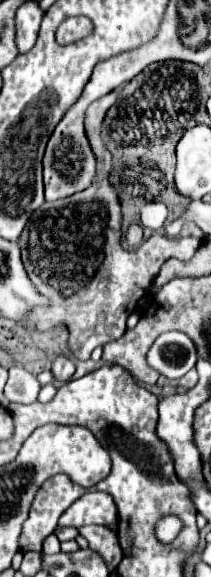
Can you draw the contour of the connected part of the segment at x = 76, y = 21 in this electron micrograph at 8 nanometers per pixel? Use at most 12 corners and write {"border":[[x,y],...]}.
{"border":[[86,16],[65,19],[56,31],[60,45],[90,36],[94,24]]}

